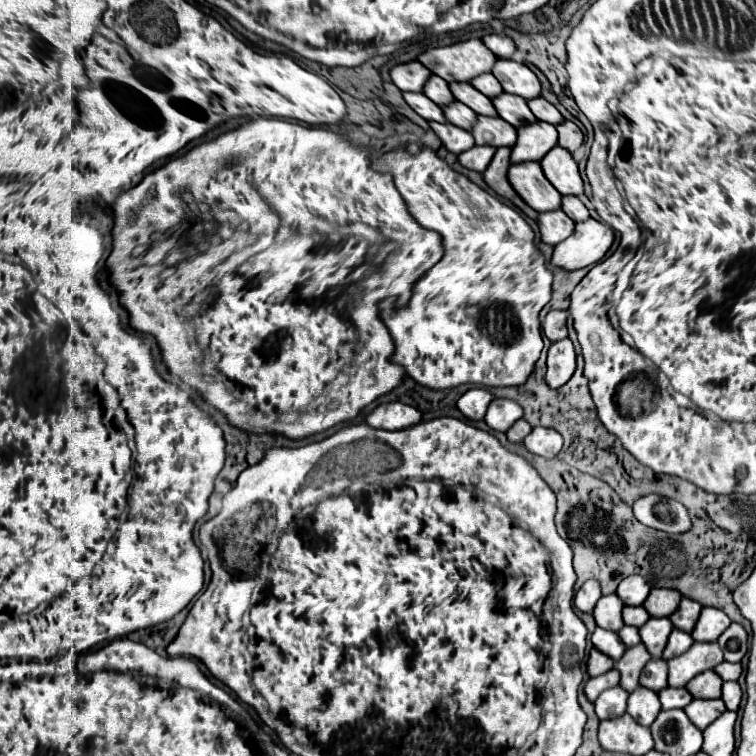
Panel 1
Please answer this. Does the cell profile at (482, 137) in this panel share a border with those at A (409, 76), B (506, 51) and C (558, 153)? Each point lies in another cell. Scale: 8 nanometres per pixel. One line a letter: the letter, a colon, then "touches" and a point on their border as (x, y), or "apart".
A: apart
B: apart
C: apart

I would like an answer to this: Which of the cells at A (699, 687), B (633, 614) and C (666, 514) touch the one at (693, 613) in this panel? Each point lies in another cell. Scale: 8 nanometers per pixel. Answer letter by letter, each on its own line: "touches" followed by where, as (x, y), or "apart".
A: apart
B: apart
C: apart

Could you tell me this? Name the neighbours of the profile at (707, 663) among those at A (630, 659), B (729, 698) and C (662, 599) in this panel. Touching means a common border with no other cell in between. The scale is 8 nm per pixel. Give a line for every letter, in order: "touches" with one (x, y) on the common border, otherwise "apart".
A: apart
B: apart
C: apart

